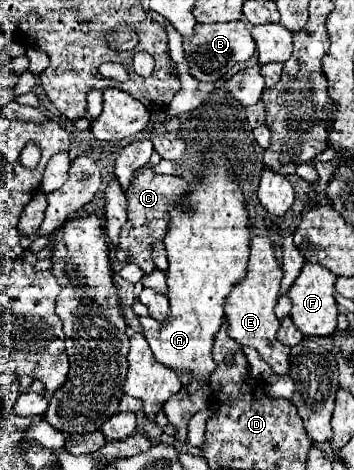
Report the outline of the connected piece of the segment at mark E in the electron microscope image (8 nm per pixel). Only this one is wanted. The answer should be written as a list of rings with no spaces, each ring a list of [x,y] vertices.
[[[254,237],[250,243],[250,261],[248,261],[246,277],[238,281],[234,289],[228,293],[224,311],[228,319],[228,335],[240,345],[254,347],[276,375],[286,375],[290,369],[290,347],[282,345],[276,339],[280,321],[274,315],[274,305],[280,297],[280,281],[282,281],[282,273],[270,239]]]

